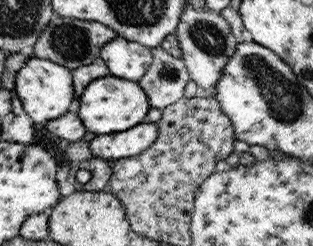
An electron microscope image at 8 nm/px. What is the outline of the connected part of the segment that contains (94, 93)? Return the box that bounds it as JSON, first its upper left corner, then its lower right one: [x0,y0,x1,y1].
[79,74,151,135]

